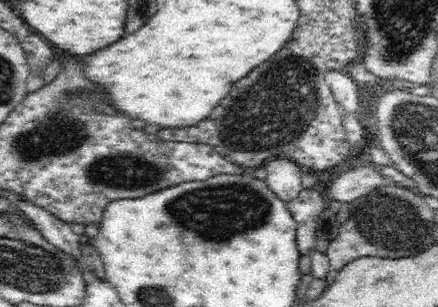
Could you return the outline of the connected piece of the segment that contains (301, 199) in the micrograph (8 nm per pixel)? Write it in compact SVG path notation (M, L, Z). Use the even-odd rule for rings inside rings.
M322 184L310 190L301 191L297 197L286 203L291 217L297 223L296 243L301 255L310 254L315 248L316 223L328 201L322 196Z

